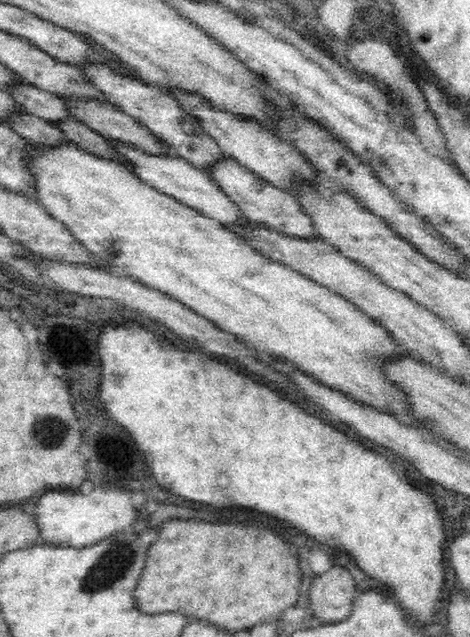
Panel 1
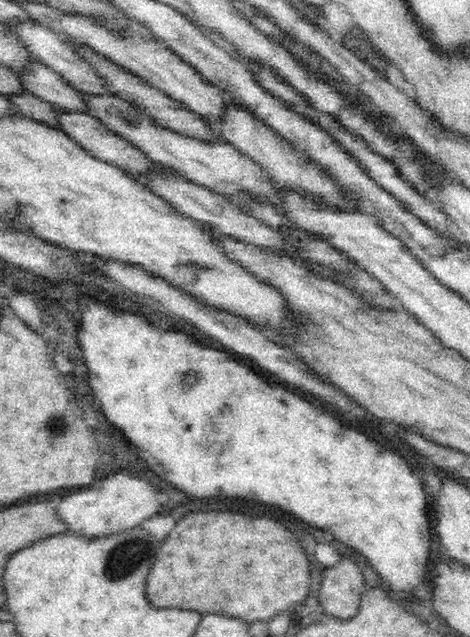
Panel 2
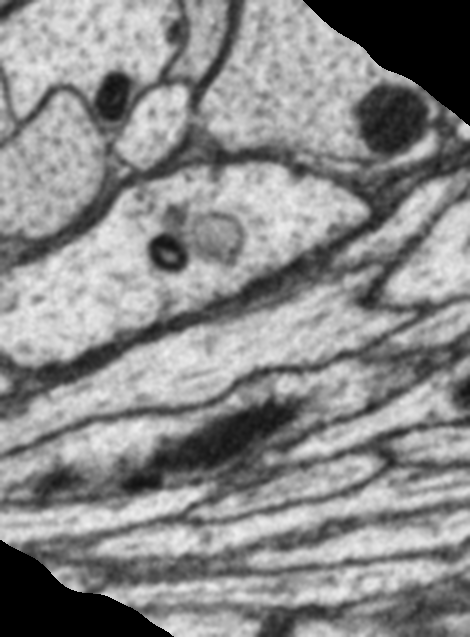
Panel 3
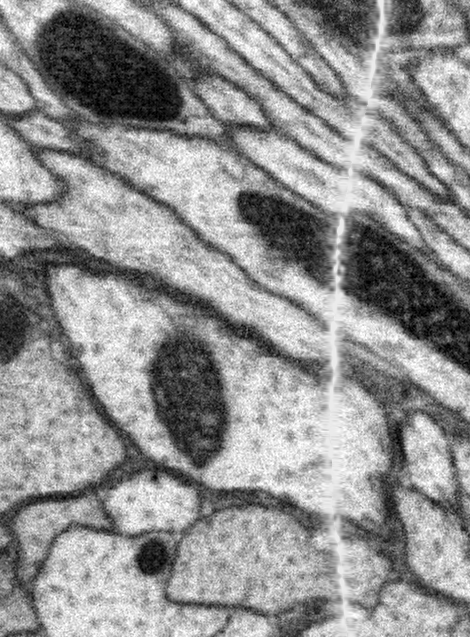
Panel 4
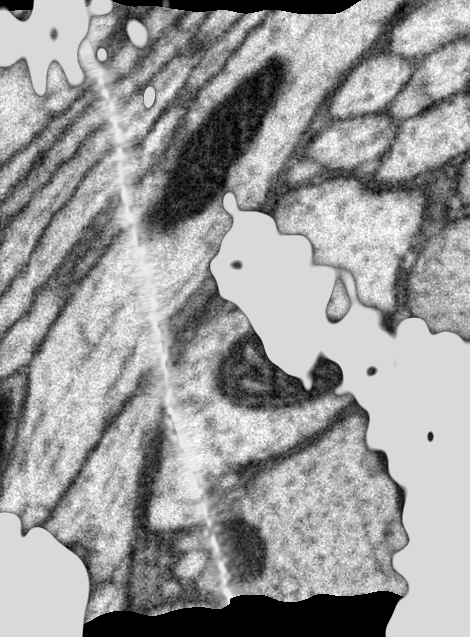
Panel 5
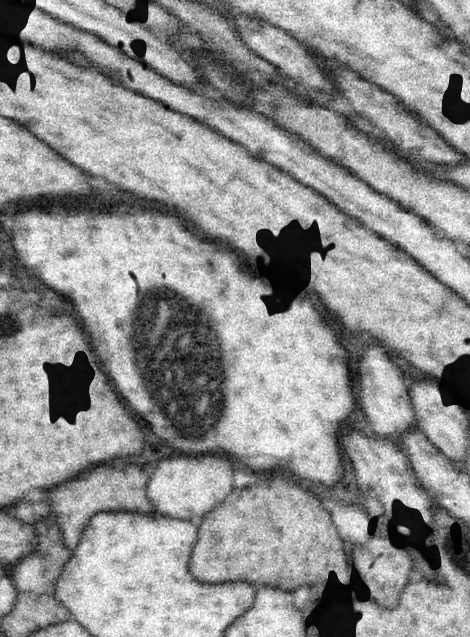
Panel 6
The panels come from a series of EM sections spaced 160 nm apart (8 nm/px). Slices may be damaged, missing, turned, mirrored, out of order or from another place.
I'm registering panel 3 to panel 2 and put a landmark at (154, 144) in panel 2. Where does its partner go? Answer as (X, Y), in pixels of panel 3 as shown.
(422, 364)

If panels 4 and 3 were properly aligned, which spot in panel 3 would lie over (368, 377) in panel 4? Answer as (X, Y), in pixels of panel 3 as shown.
(100, 381)

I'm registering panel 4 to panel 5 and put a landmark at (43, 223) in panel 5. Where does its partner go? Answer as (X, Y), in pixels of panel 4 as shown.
(333, 131)

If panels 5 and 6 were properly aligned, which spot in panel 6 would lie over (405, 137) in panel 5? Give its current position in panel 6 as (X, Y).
(413, 488)

